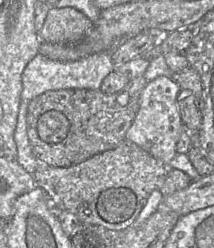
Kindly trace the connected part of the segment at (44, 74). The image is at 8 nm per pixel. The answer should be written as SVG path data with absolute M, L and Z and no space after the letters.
M97 52L85 58L71 62L59 62L37 54L25 67L22 73L22 101L31 99L50 90L89 89L99 90L104 78L114 70L111 53Z

